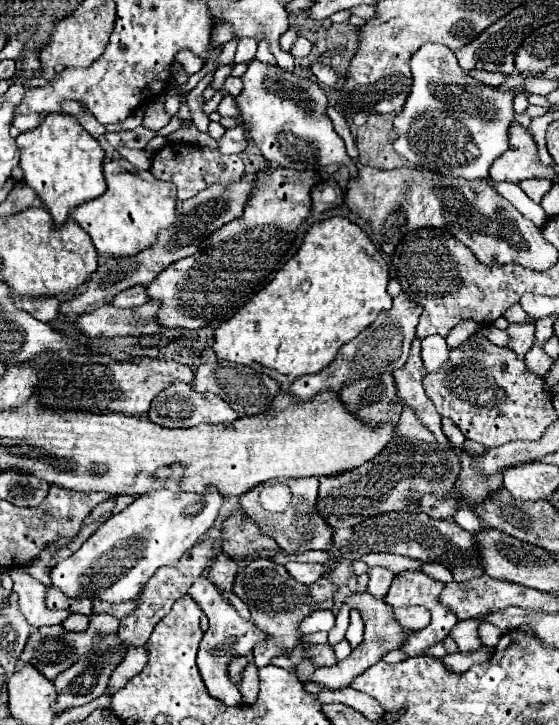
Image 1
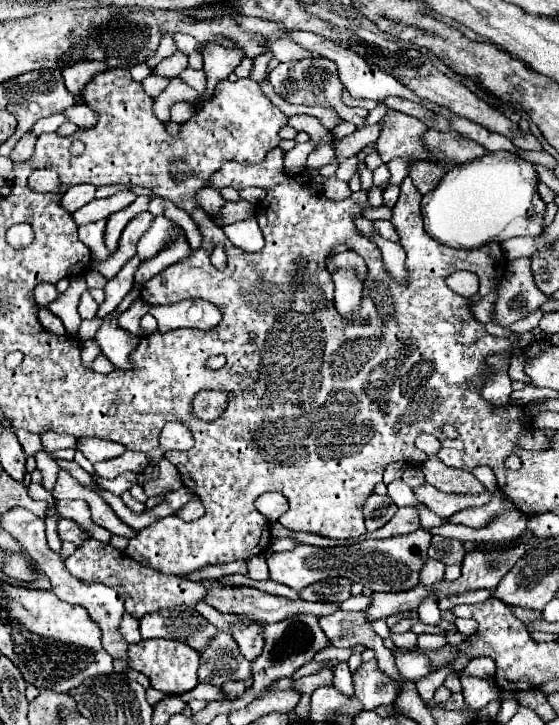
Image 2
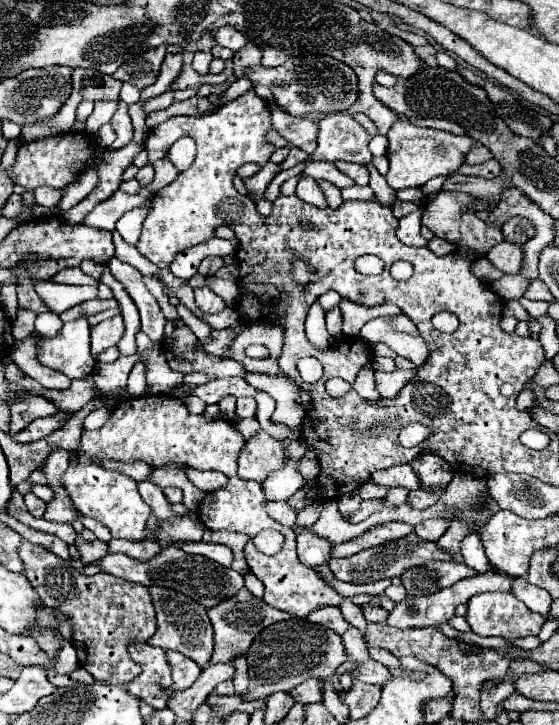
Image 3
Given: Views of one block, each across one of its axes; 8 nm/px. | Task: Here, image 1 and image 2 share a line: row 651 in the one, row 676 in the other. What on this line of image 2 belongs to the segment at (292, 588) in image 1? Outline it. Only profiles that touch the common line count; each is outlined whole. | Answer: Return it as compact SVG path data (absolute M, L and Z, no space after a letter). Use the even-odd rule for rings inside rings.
M296 614L292 618L284 618L276 624L266 624L264 626L264 650L262 654L252 662L252 690L256 694L260 694L268 684L272 684L274 680L288 676L292 678L292 674L314 660L314 656L328 646L328 636L320 630L318 618L312 614Z

